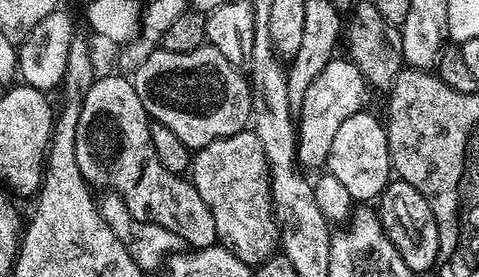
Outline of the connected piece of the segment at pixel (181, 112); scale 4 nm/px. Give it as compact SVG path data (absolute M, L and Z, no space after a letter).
M206 42L190 54L157 50L131 73L130 79L149 117L162 122L166 130L174 130L189 150L195 150L249 127L252 86L249 77L240 72L237 65L226 62L226 57Z

